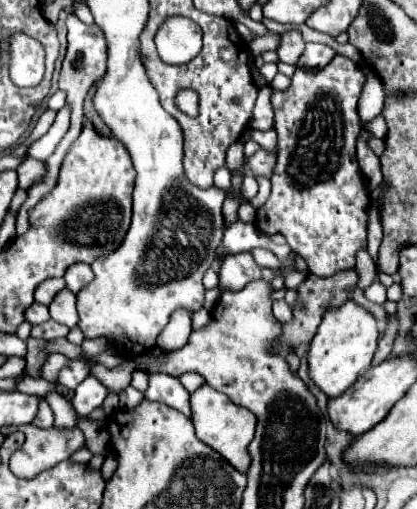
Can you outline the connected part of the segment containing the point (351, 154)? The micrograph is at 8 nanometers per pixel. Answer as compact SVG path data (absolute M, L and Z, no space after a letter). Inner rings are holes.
M337 54L325 68L321 70L303 70L303 68L297 68L293 78L291 78L291 86L287 90L275 90L273 88L273 94L271 94L271 104L275 108L275 130L277 130L277 164L275 164L275 170L273 170L273 176L271 176L271 196L269 200L257 208L257 218L255 218L255 226L267 234L267 236L273 236L273 234L281 234L287 238L287 244L293 248L293 252L301 254L307 264L309 264L309 272L311 274L317 274L317 276L331 276L339 270L347 270L347 268L353 268L355 266L355 254L357 250L365 248L367 246L367 206L369 206L369 196L367 196L367 188L365 188L365 180L361 176L361 170L359 170L359 164L357 164L357 158L355 158L355 144L357 144L357 138L361 134L361 120L359 120L359 114L357 114L357 100L359 100L359 94L361 94L361 88L363 88L363 82L365 82L365 74L345 56Z

